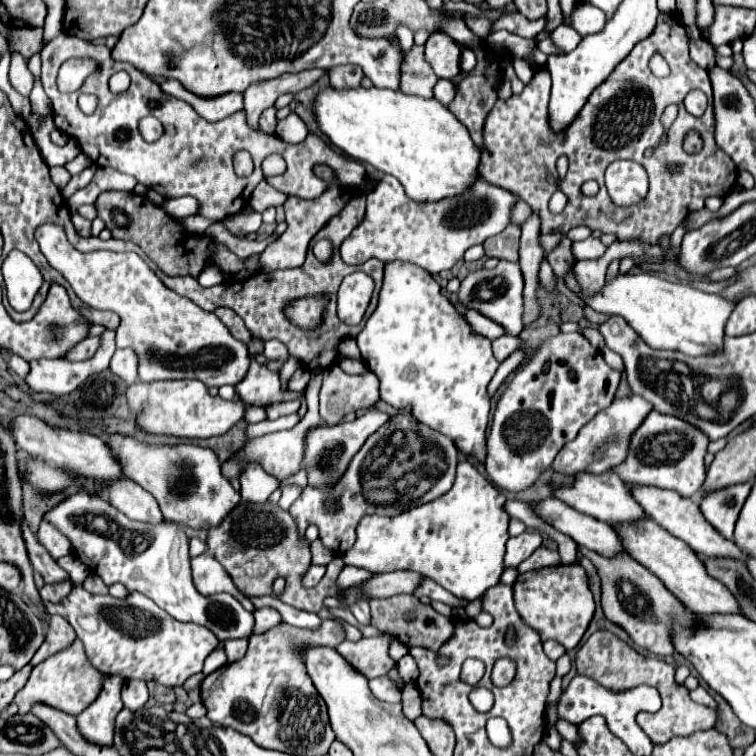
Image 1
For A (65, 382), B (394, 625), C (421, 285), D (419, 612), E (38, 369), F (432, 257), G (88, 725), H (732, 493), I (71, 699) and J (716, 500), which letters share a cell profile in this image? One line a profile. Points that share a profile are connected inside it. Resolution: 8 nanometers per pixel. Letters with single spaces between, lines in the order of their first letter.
A E
B D
C
F
G
H J
I

